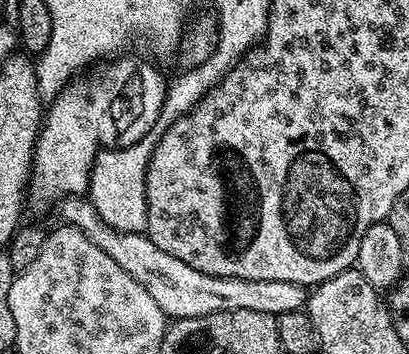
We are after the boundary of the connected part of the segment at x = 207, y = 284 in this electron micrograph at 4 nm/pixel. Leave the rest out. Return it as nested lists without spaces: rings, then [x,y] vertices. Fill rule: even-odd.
[[[65,196],[58,205],[64,225],[83,231],[95,246],[109,254],[129,277],[139,282],[159,305],[168,319],[205,317],[207,314],[227,313],[229,310],[254,310],[279,317],[283,313],[304,309],[307,303],[306,287],[294,280],[229,278],[205,274],[193,269],[181,258],[161,250],[143,232],[119,232],[106,224],[101,214],[83,196]]]

